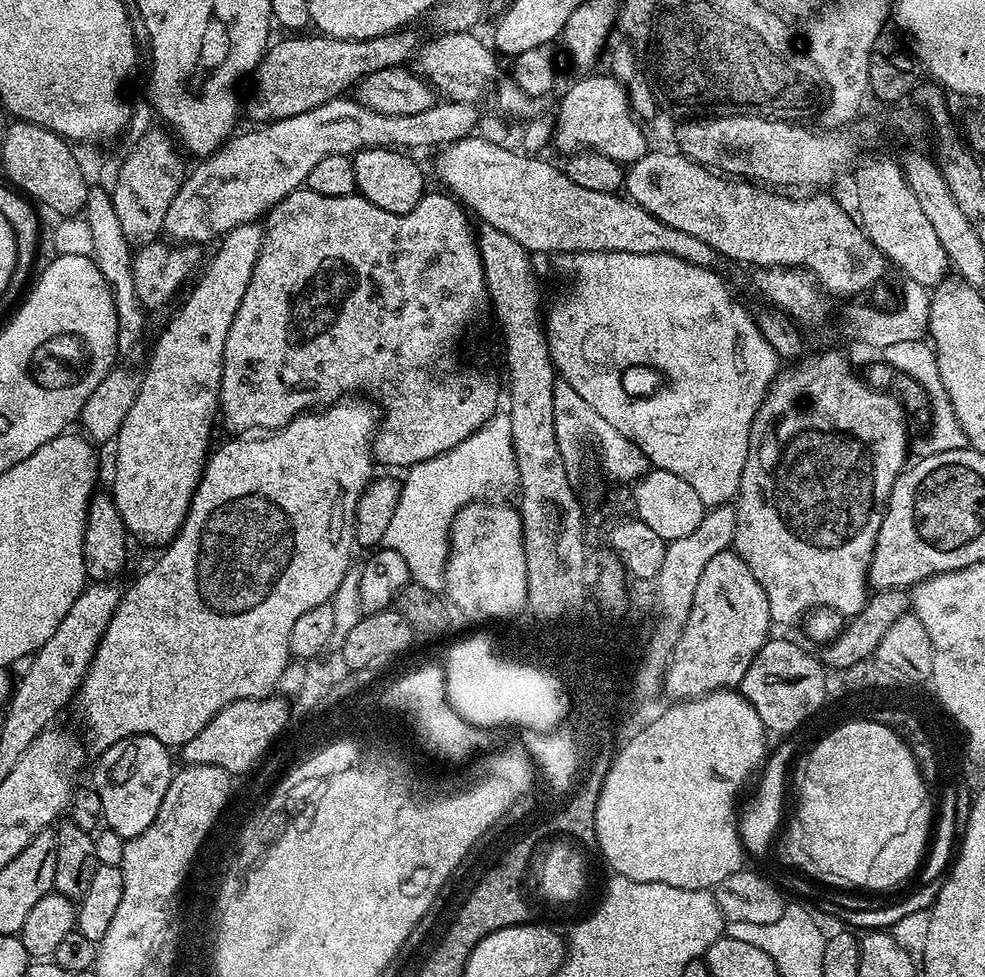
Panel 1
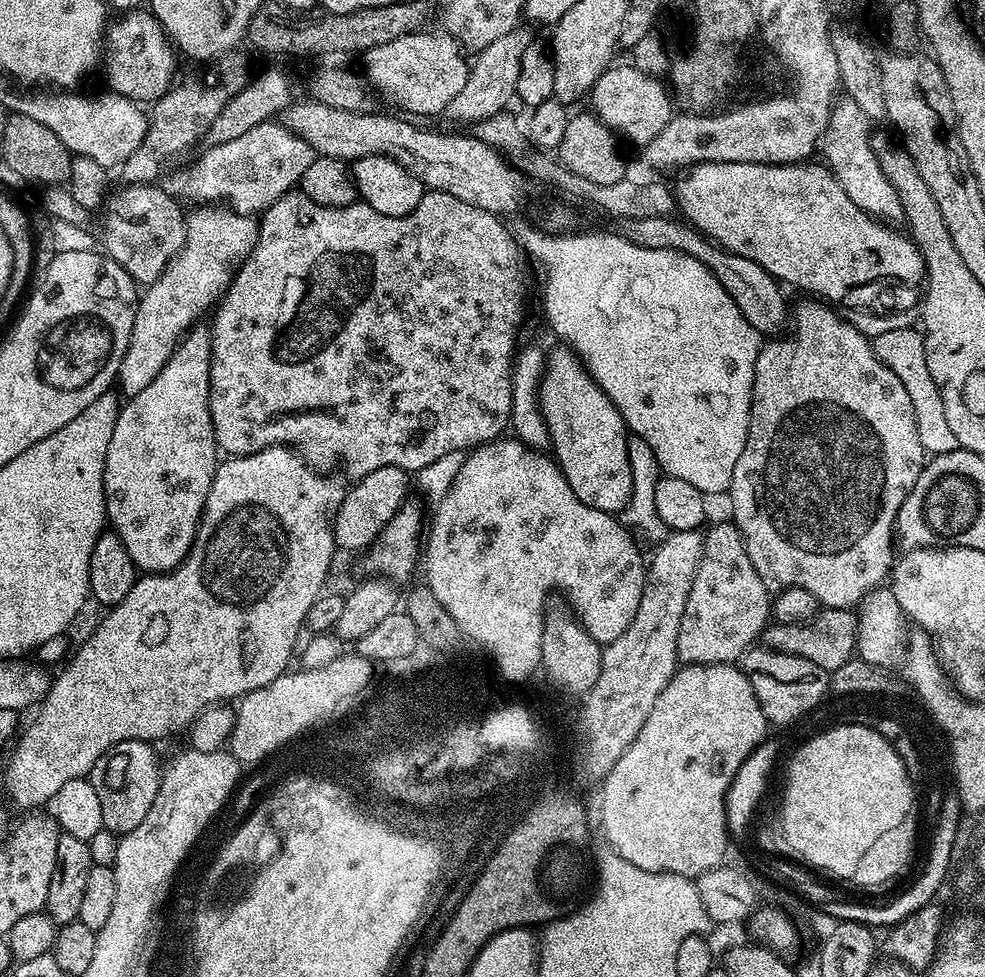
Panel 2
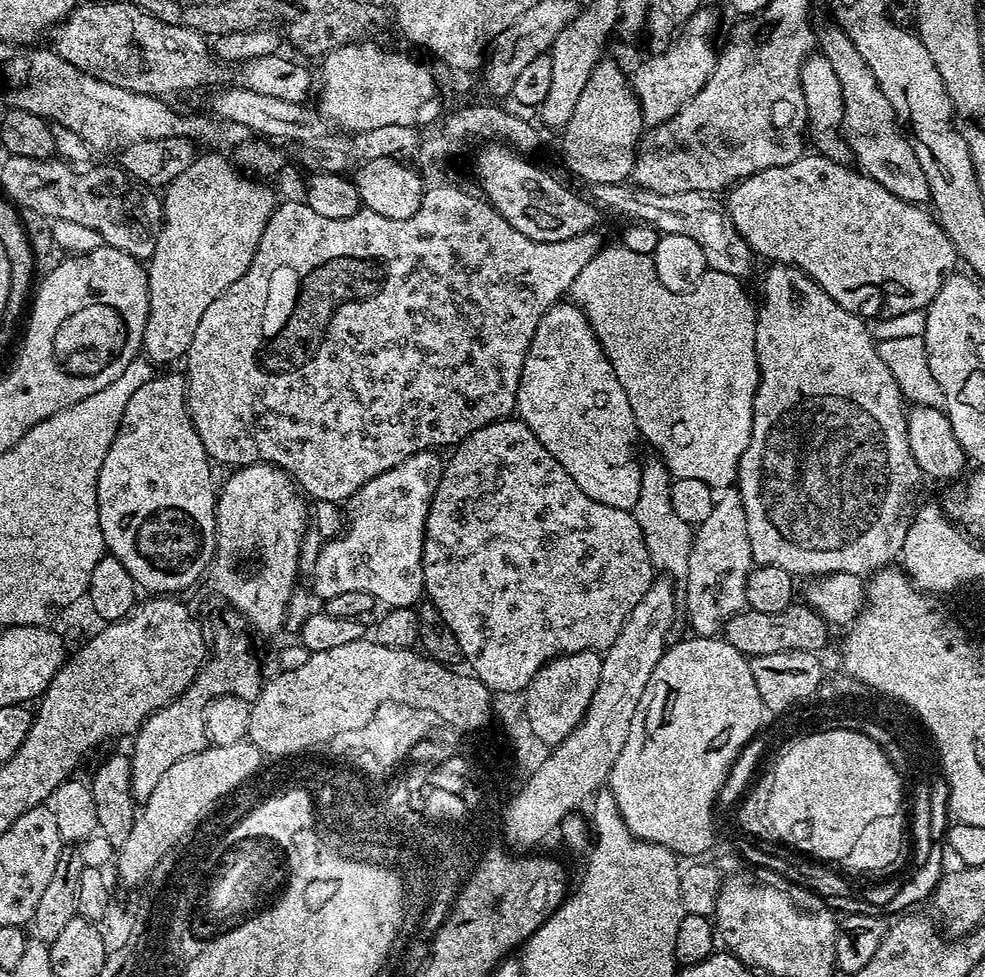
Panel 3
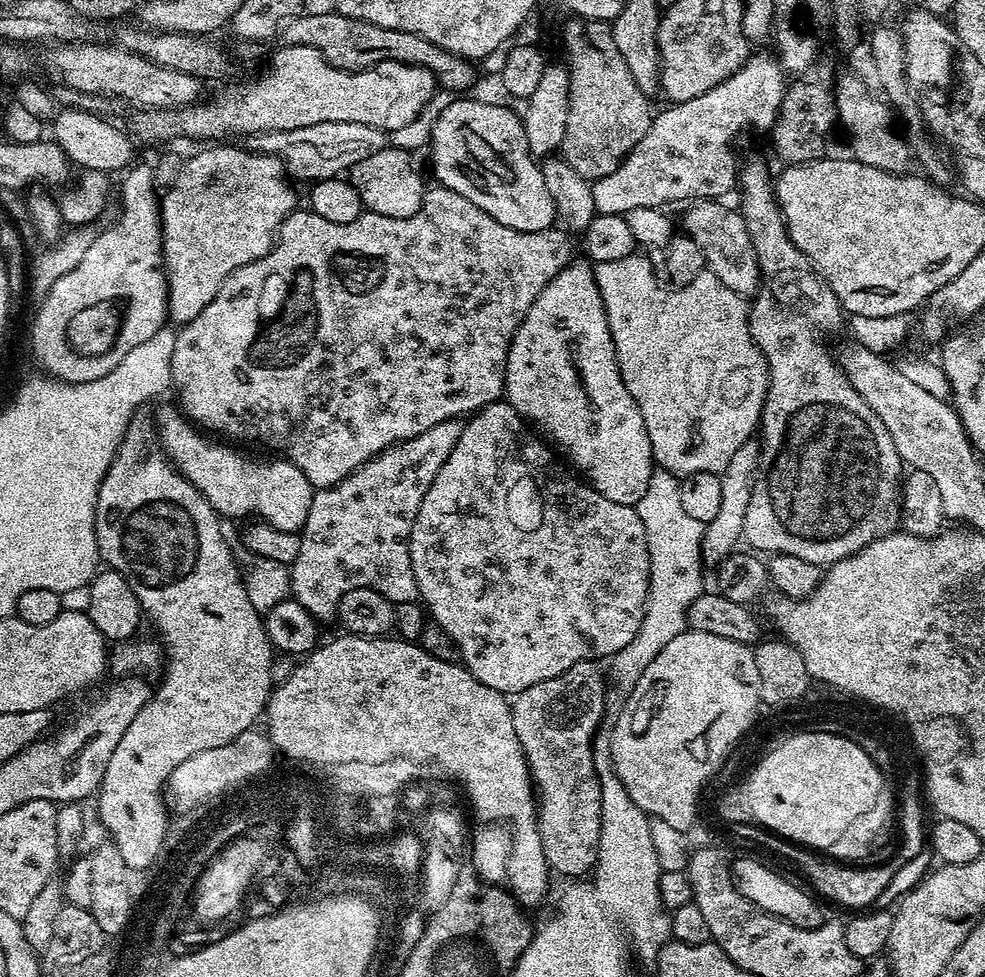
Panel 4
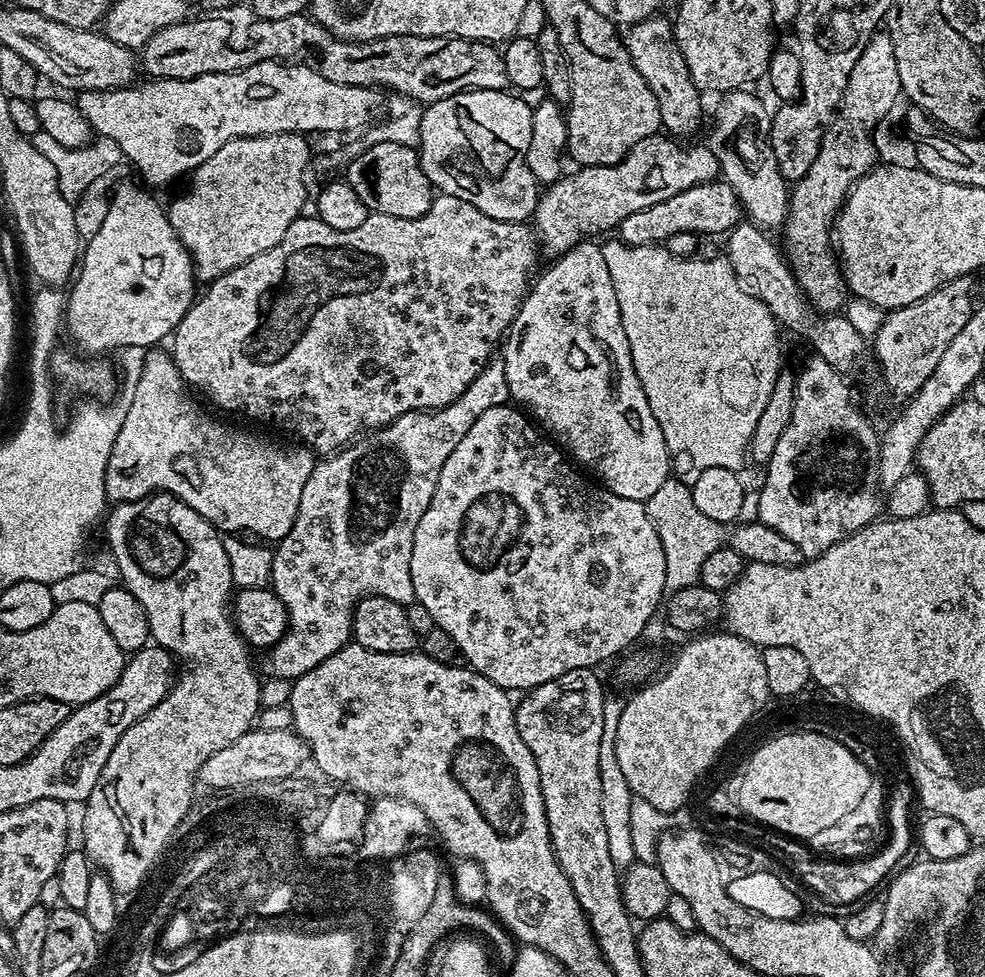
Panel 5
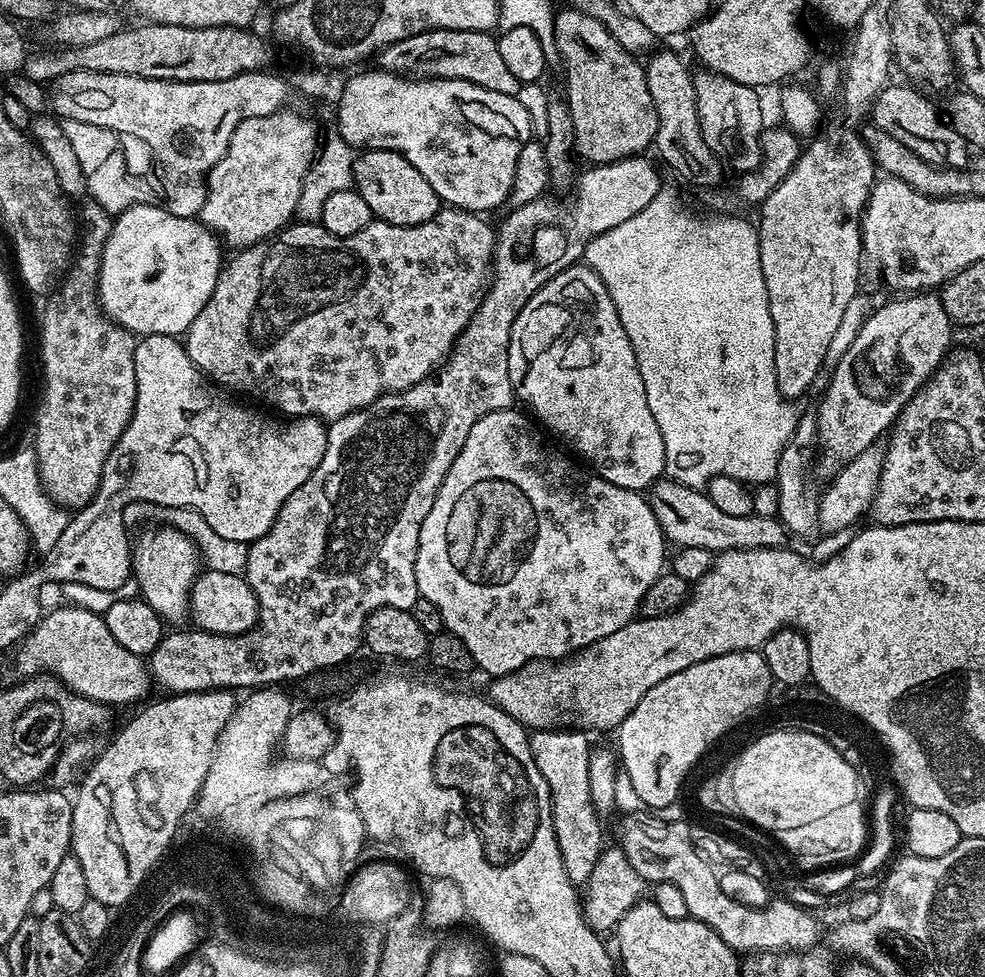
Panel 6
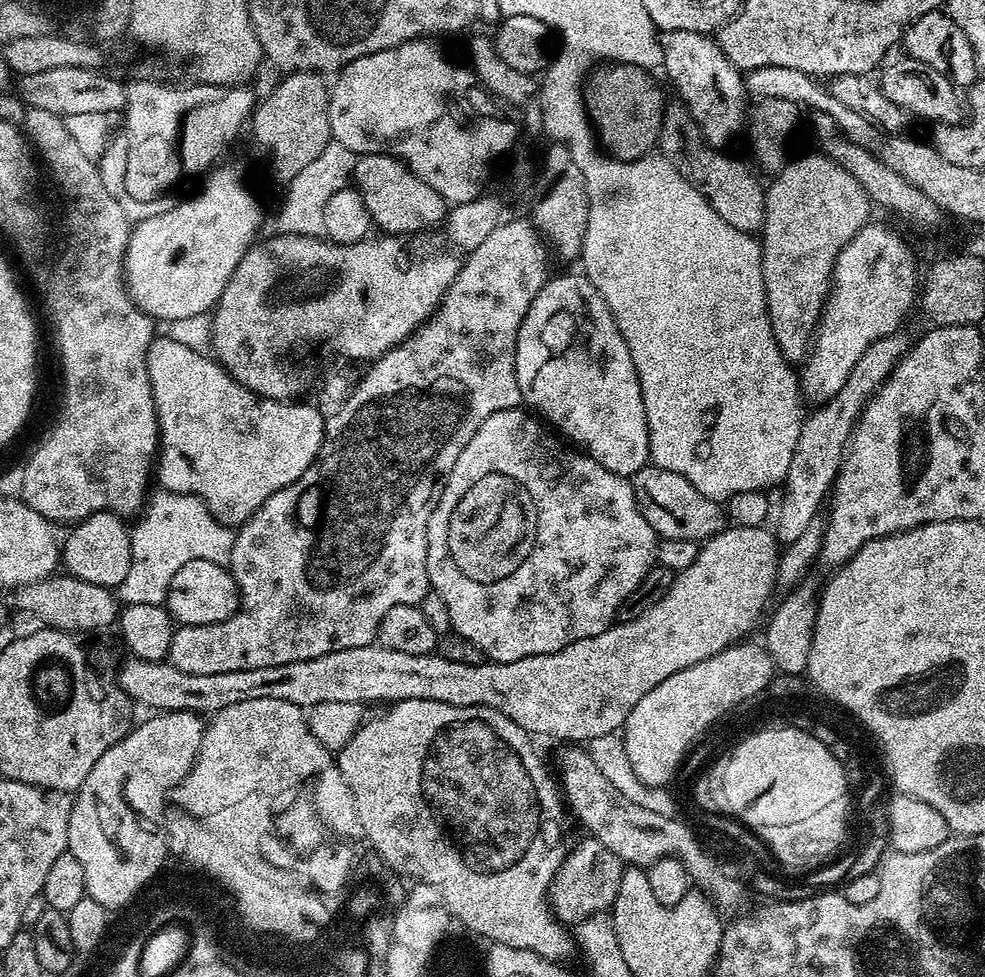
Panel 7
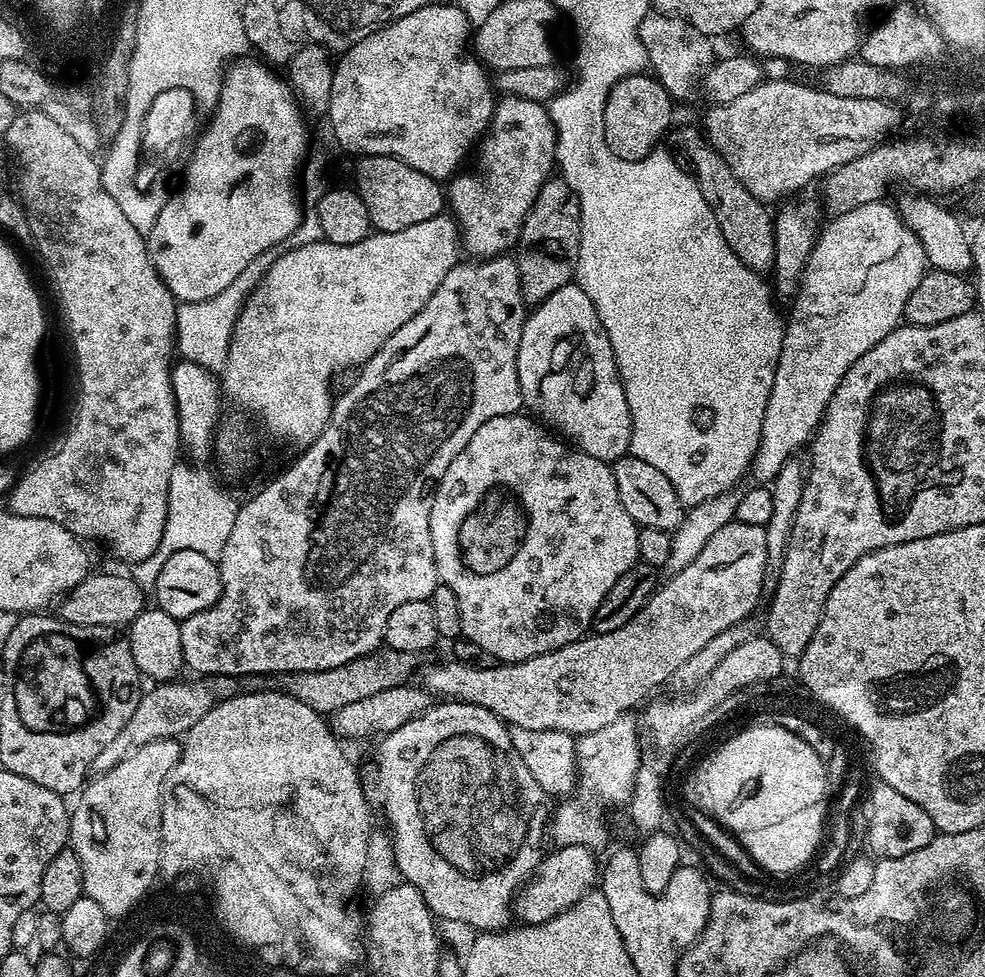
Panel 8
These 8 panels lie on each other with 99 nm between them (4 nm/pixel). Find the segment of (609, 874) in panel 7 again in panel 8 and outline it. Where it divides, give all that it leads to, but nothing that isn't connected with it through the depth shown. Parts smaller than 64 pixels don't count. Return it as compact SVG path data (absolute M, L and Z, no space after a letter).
M568 844L549 851L540 861L535 872L524 881L524 887L516 893L514 916L524 924L541 924L577 904L583 896L598 884L597 853L586 846Z

